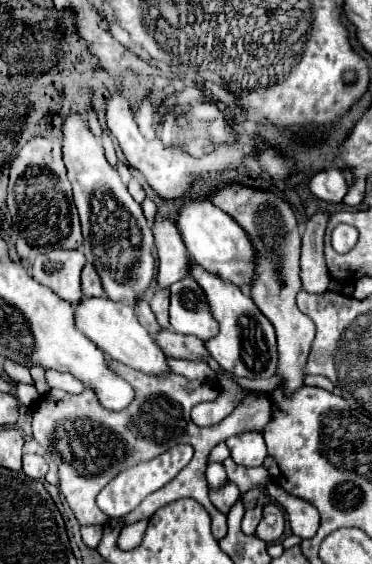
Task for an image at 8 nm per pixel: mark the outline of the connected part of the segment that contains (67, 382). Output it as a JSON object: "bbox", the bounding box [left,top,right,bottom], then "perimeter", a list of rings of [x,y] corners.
{"bbox":[47,371,84,395],"perimeter":[[[47,371],[47,383],[49,383],[50,389],[63,389],[63,391],[73,393],[73,395],[81,393],[84,389],[84,385],[81,385],[77,379],[73,379],[73,376],[69,373],[55,373],[55,371],[51,373],[51,371]]]}

